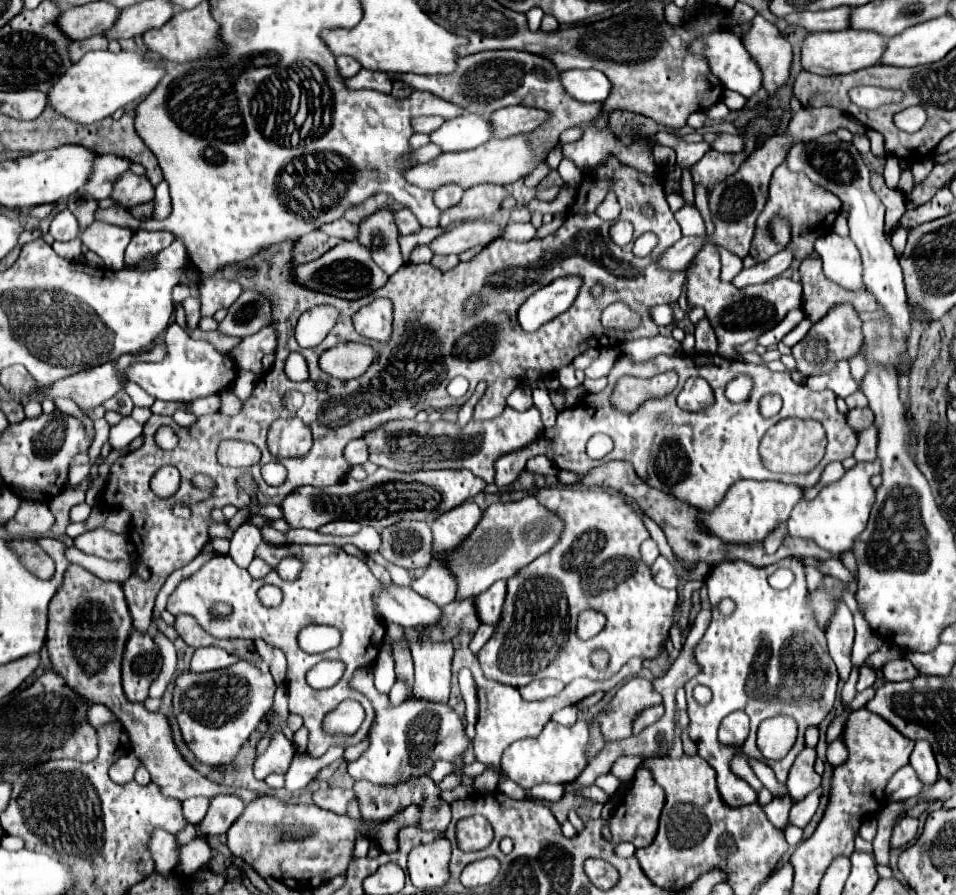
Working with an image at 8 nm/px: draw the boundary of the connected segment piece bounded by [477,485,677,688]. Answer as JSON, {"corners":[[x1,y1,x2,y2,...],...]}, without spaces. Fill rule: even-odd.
{"corners":[[583,485,550,486,539,489,535,498,543,508,559,516,559,520,563,522,563,532,549,552,537,556,507,580,507,596,503,606,505,612,495,624,491,640,477,652,477,660,485,678,505,686,509,684,513,688,521,688,537,678,557,678,565,684,575,678,607,680,617,674,621,666,631,658,655,660,669,636,677,590,659,588,655,580,651,580,651,570,643,564,643,560,639,560,639,546,649,538,643,520,635,514,635,510,625,502,621,494,611,494,603,488,588,488],[587,608,601,612,607,622,595,638,583,642,577,638,575,626,579,612],[597,648,607,650,611,656,605,670,591,666,589,656]]}

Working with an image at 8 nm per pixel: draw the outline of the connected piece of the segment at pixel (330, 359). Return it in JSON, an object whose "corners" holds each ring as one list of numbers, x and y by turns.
{"corners":[[345,342,345,344,337,344,335,348,327,350,321,356,319,366,331,378,349,380,349,378,361,376,365,368,371,364,371,360,373,360,373,350,369,346]]}

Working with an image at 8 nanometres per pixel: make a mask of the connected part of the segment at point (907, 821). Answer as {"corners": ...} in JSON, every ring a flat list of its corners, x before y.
{"corners":[[901,816,895,826,893,826,893,834,891,834,891,846,893,848,901,848,901,844,907,844,911,838,917,836,917,818,913,816]]}

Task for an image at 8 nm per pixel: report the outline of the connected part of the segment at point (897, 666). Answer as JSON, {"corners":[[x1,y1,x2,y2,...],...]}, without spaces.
{"corners":[[905,658,899,660,891,660,883,666,883,674,889,682,901,682,901,680,911,680,915,676,919,676,919,670]]}

